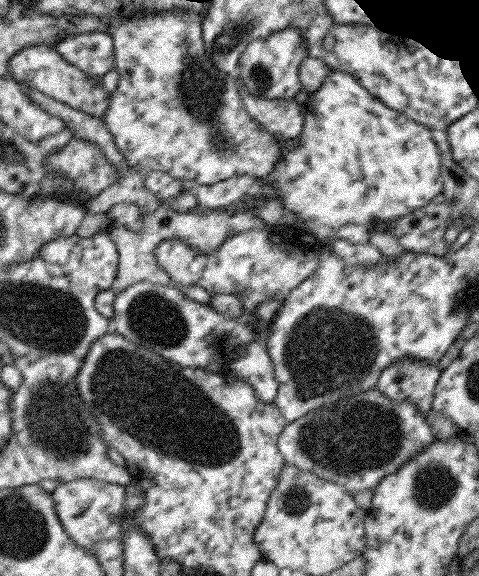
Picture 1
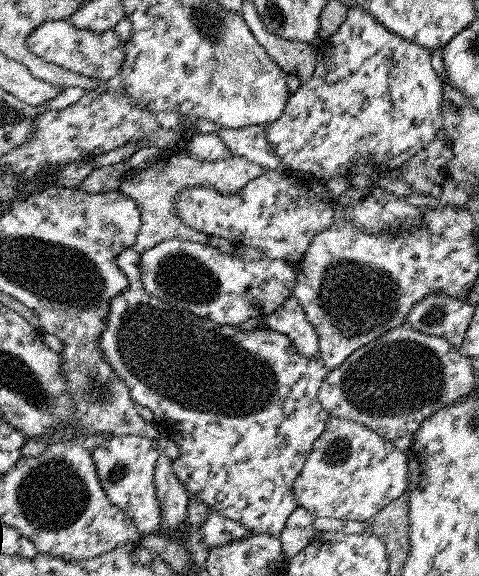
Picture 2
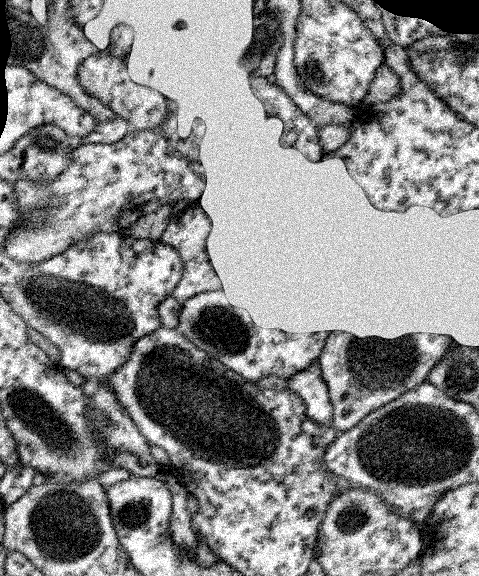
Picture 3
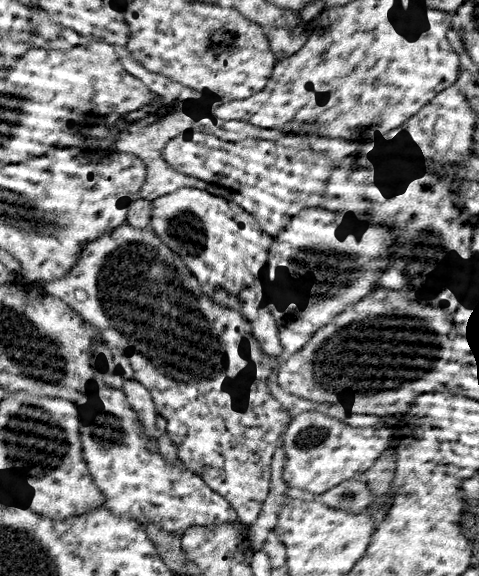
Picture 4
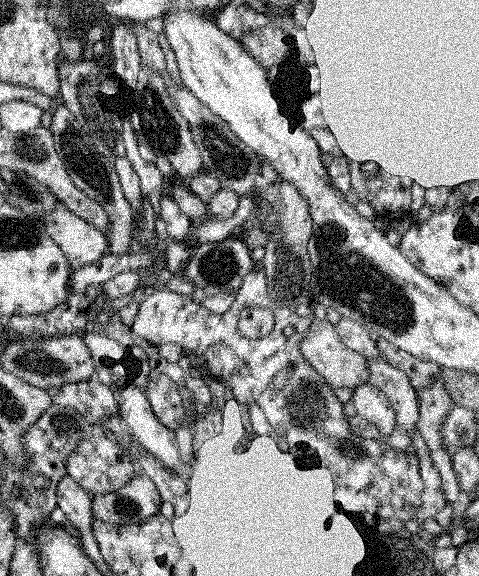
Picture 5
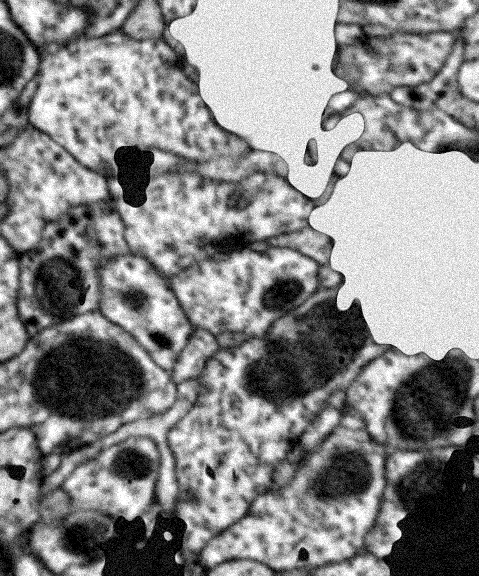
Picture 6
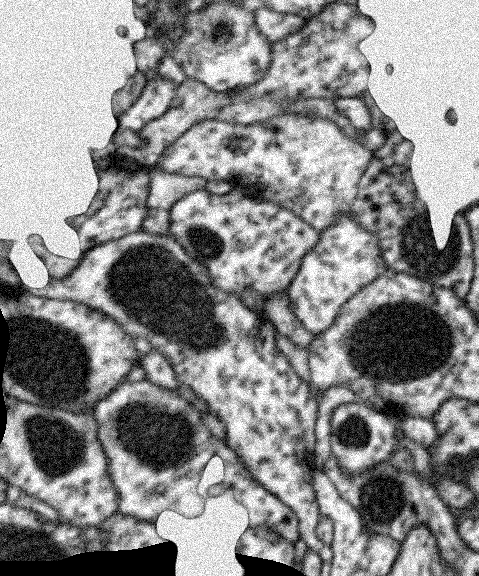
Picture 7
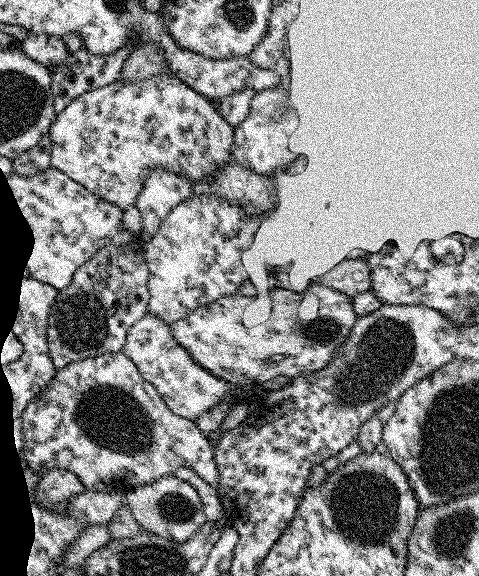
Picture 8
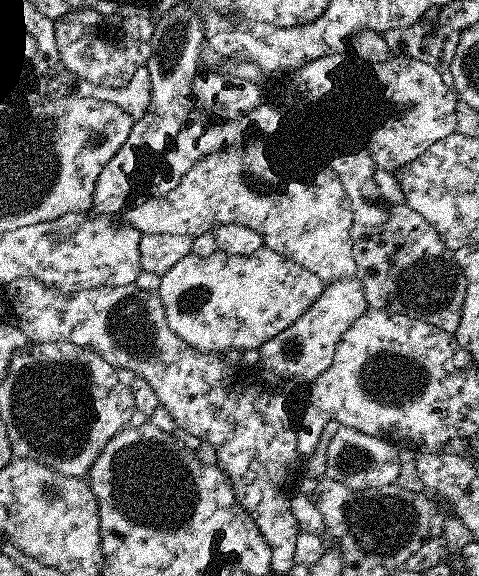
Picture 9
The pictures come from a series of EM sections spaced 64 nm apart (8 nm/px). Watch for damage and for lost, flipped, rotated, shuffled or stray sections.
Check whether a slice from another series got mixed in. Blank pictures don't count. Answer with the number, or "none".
5

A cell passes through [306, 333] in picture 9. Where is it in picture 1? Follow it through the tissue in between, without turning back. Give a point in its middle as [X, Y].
[341, 328]

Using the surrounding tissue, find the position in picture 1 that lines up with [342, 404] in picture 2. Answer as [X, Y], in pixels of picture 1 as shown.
[300, 459]

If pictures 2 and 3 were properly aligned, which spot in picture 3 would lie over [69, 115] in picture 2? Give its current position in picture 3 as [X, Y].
[116, 155]

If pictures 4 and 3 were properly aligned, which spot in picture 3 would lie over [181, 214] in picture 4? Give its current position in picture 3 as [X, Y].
[214, 320]

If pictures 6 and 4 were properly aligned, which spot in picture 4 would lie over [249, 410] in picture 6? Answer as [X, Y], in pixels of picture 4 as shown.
[205, 386]

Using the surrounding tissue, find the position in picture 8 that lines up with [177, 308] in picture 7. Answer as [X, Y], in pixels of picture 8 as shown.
[358, 382]

